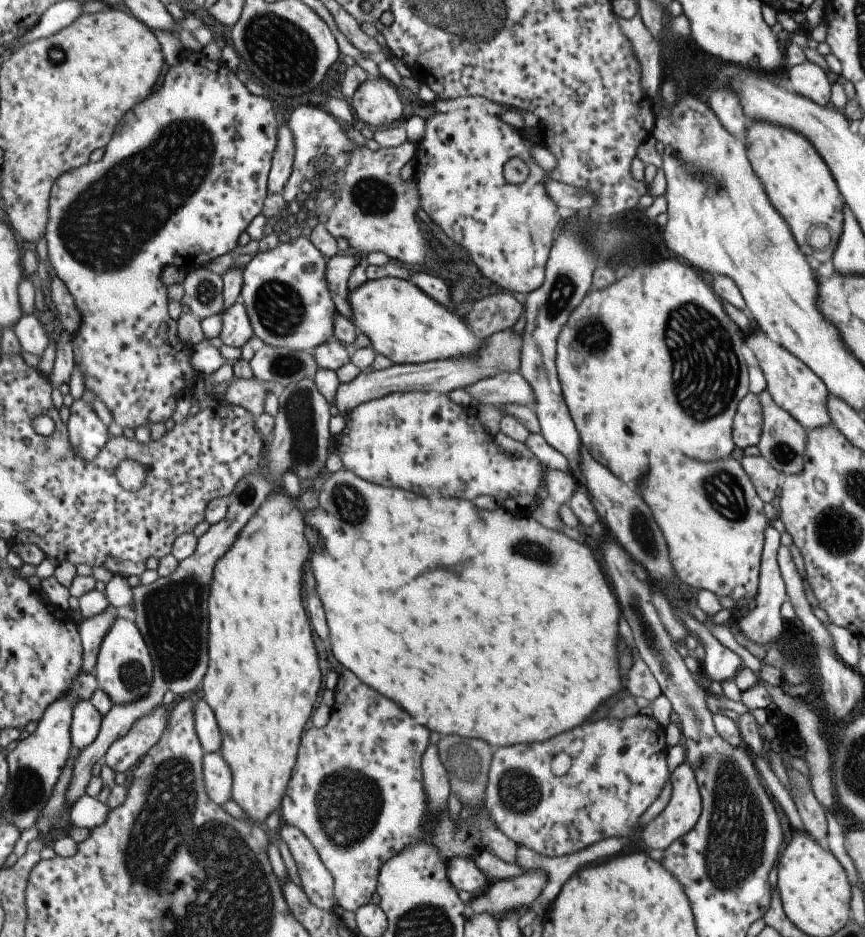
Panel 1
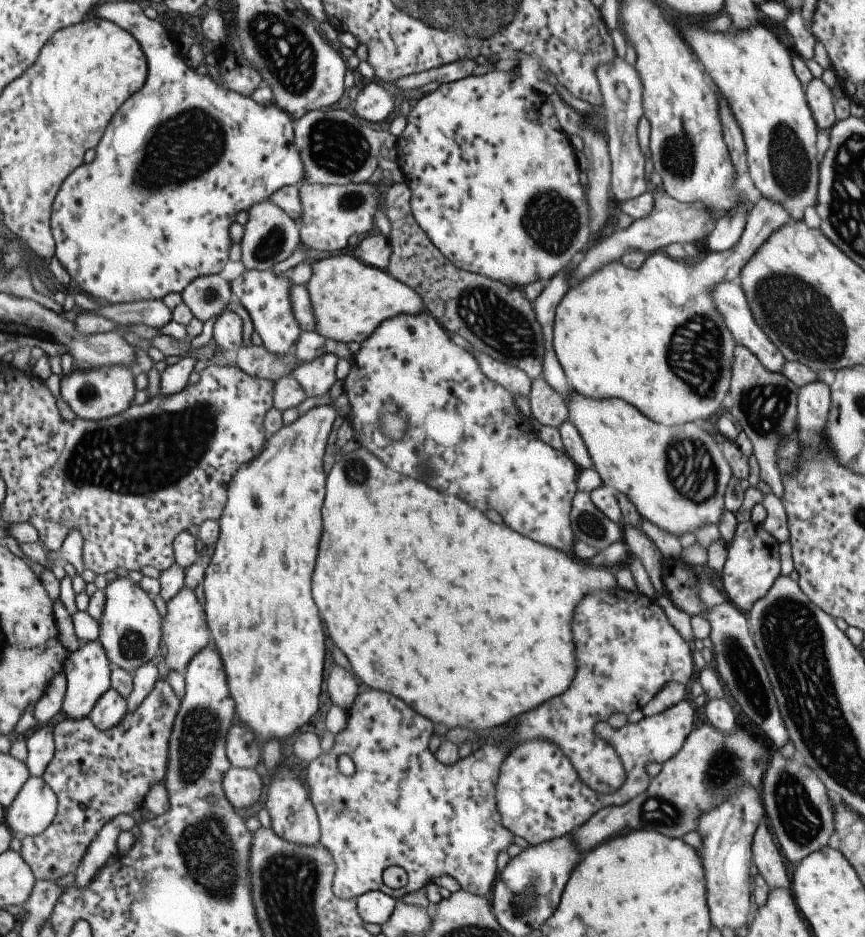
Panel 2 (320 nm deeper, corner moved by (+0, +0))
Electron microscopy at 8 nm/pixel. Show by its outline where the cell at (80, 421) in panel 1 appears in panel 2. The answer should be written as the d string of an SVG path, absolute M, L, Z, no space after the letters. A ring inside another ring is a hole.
M136 365L131 369L127 366L99 366L91 370L72 369L71 374L60 375L61 399L79 419L92 421L116 416L130 408L133 394L136 392L133 386L136 372Z

